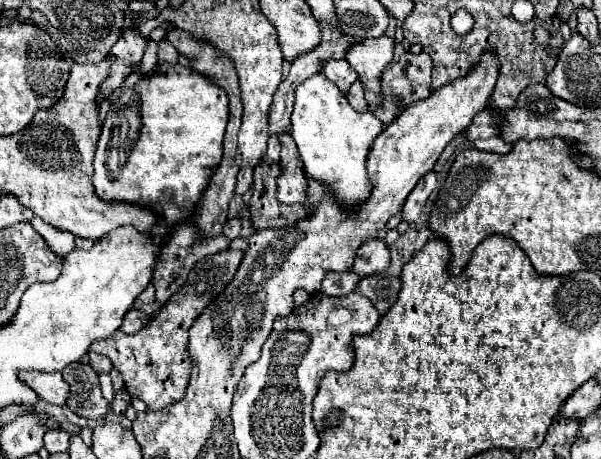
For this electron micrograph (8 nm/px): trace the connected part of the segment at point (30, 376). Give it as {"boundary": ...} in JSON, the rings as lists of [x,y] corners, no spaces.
{"boundary":[[[19,371],[19,381],[31,387],[39,399],[65,405],[69,397],[69,385],[63,381],[61,373],[39,373],[39,371]]]}

